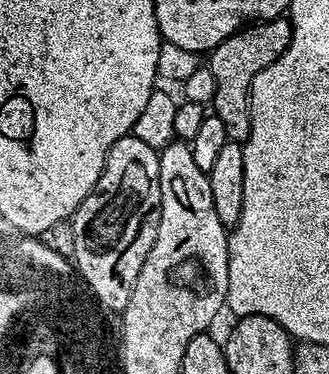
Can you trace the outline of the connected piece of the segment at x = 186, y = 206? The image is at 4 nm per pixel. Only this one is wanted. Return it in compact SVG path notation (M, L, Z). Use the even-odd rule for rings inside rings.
M173 141L165 151L159 152L160 157L160 220L158 221L158 237L142 265L142 273L138 273L138 281L134 281L134 293L130 293L130 301L123 312L124 327L121 329L120 351L182 351L186 353L186 345L194 341L196 335L203 335L209 330L208 326L216 319L220 307L225 306L226 296L228 294L228 269L226 266L226 256L228 254L228 236L229 232L218 221L218 213L214 213L214 197L210 197L210 181L208 172L198 169L194 162L194 153L191 146L184 141Z

